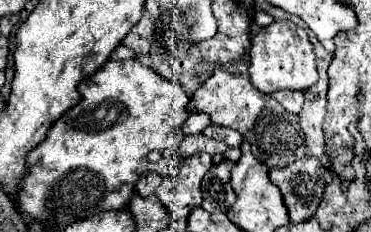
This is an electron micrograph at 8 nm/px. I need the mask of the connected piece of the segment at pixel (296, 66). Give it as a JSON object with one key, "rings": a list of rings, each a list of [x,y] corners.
{"rings":[[[274,21],[268,27],[254,31],[250,39],[250,79],[252,85],[262,93],[274,93],[282,89],[298,89],[304,91],[318,81],[316,73],[316,57],[312,43],[308,41],[306,29],[298,27],[292,21]]]}

